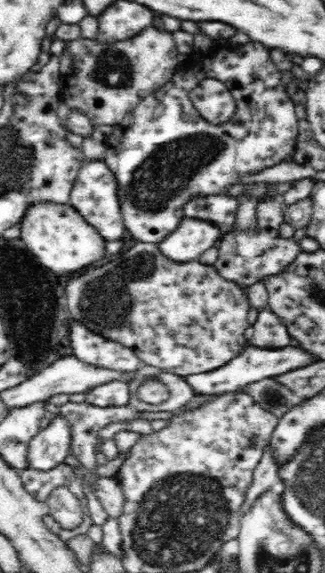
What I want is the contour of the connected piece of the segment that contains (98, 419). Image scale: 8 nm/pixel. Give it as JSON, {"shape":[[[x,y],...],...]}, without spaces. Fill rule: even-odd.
{"shape":[[[63,402],[57,406],[61,413],[70,416],[73,422],[73,440],[71,440],[72,454],[94,470],[95,446],[98,432],[107,424],[121,420],[137,419],[136,410],[131,407],[100,408],[91,403]]]}

